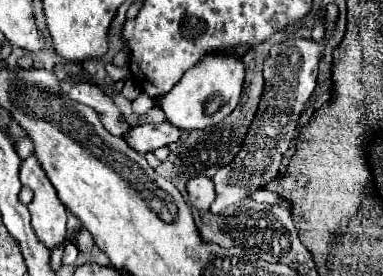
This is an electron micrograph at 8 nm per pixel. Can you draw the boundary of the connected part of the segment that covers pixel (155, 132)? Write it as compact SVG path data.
M169 122L163 124L141 124L129 130L129 134L123 136L123 140L137 150L139 154L153 152L161 146L167 146L179 138L179 128L171 126Z

